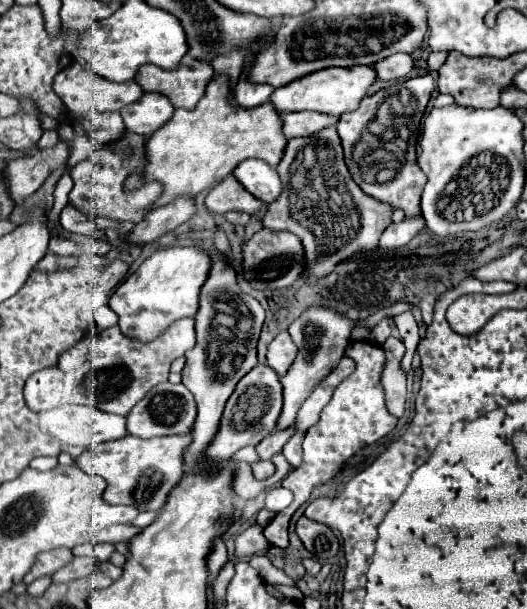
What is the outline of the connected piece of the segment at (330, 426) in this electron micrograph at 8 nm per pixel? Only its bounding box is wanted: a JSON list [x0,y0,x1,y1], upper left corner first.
[265,341,397,548]

